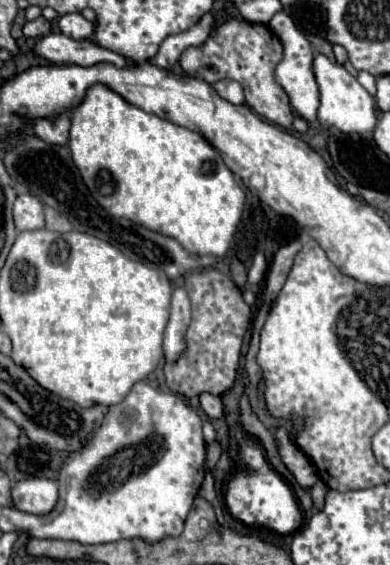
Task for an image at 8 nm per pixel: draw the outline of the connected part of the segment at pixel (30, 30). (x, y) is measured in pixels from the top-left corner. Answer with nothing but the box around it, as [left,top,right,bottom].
[23,16,51,38]

